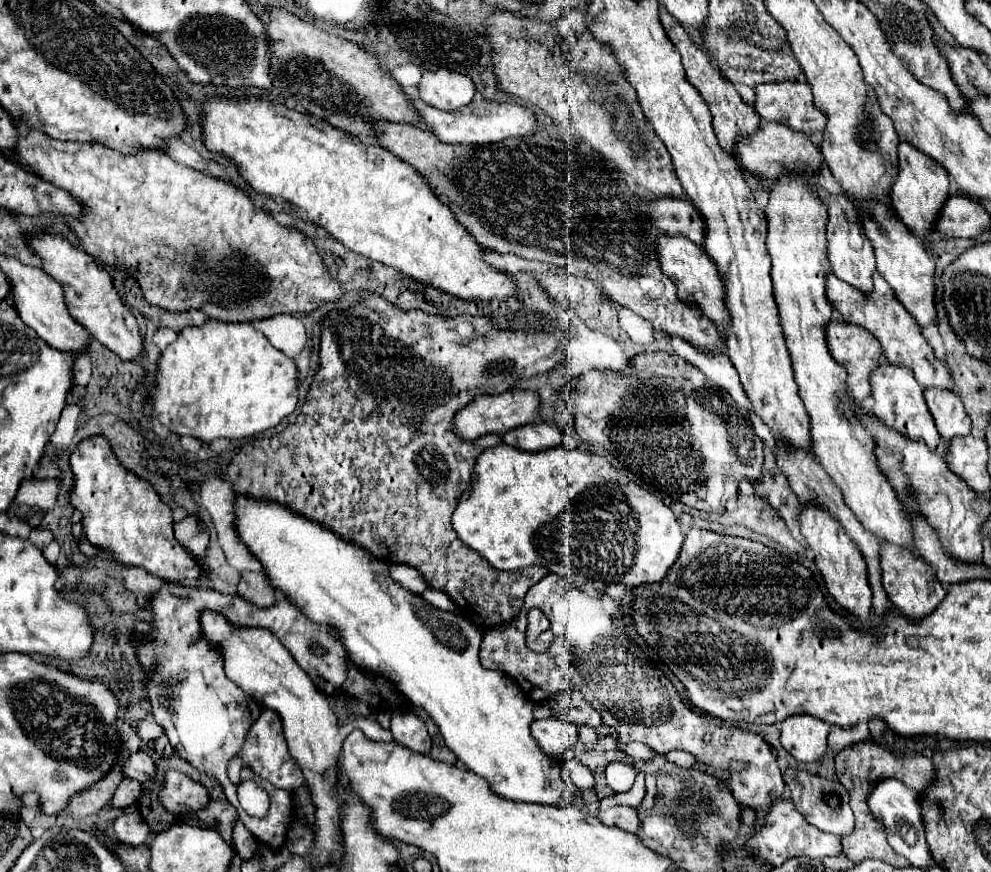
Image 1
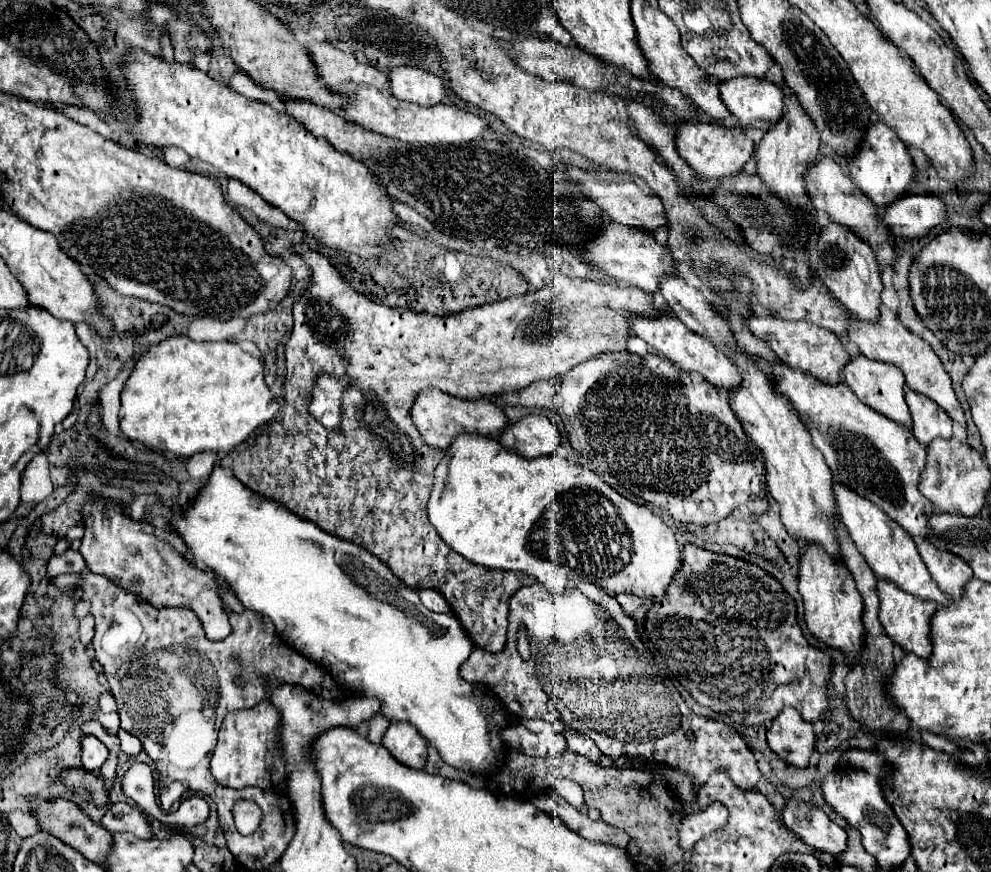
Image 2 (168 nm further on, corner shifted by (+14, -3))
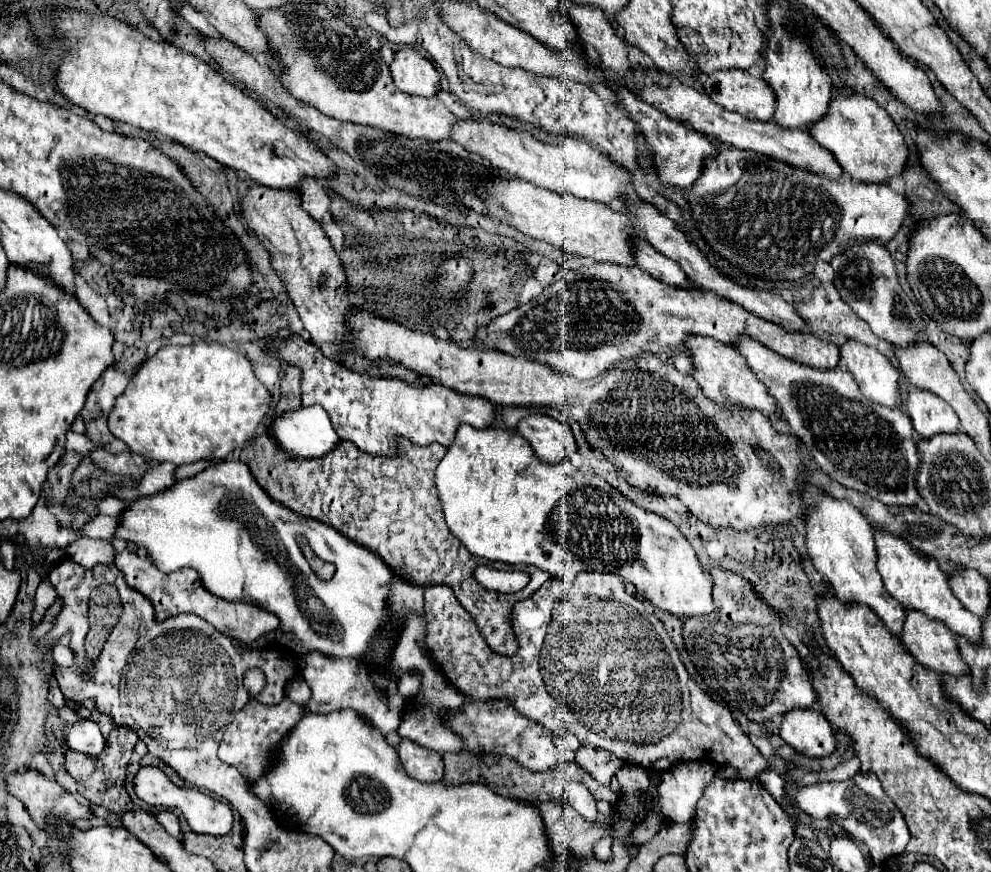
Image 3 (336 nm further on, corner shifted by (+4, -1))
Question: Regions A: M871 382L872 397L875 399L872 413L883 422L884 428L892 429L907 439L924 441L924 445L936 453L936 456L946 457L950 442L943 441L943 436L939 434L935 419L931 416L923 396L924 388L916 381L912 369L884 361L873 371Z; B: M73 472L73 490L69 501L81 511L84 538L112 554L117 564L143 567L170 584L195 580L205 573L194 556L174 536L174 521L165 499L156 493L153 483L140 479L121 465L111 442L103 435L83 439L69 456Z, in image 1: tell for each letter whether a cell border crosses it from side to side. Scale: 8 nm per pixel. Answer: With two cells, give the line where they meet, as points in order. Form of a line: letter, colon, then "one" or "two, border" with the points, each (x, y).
A: one
B: one

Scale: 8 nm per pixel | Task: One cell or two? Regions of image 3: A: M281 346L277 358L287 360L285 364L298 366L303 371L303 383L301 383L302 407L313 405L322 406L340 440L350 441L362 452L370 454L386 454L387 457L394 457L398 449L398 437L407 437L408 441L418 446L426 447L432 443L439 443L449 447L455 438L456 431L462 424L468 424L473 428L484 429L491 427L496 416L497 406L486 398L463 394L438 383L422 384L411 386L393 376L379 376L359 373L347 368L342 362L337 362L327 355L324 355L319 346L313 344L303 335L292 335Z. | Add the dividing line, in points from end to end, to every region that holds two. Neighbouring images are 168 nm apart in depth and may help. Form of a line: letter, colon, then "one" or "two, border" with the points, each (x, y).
A: one

